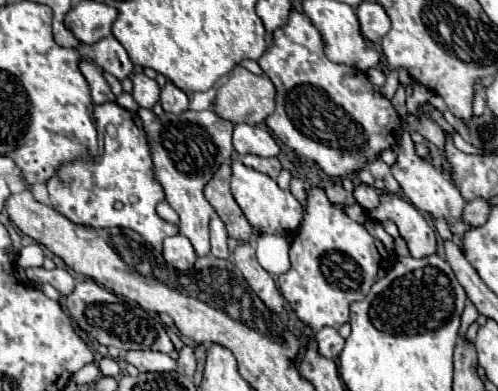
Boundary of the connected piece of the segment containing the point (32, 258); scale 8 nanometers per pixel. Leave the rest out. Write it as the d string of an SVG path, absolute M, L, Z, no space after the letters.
M29 244L25 248L21 248L19 256L17 256L17 264L21 268L29 268L29 266L43 266L43 260L45 260L45 254L41 250L39 244Z

